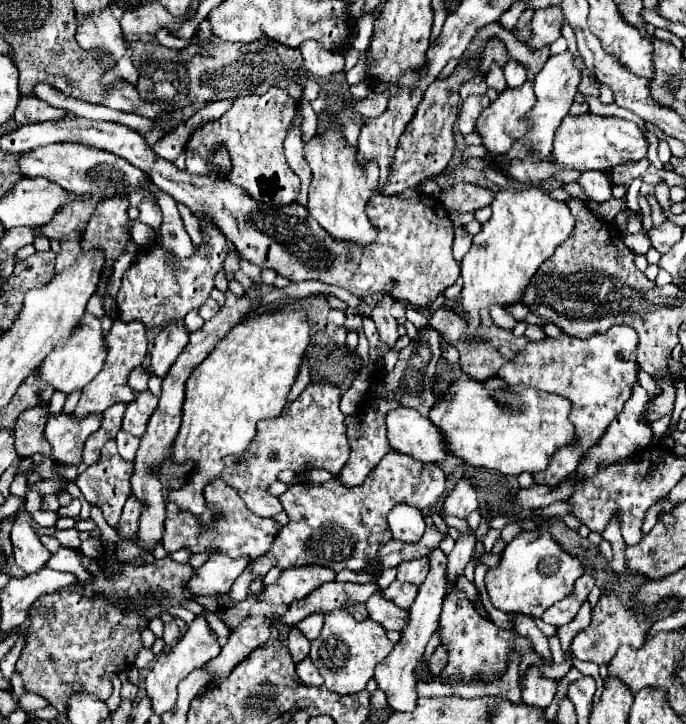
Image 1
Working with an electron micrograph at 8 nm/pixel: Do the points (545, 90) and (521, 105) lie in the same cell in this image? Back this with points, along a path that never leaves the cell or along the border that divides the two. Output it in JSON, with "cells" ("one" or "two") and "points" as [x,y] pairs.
{"cells":"two","points":[[513,144],[515,141],[521,140],[521,137],[525,136],[530,127],[528,114],[537,102],[533,82]]}

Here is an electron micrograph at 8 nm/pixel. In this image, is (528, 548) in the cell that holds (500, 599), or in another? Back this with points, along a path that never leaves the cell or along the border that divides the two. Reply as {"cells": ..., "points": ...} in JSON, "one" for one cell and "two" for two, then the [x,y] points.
{"cells":"one","points":[[517,577]]}

